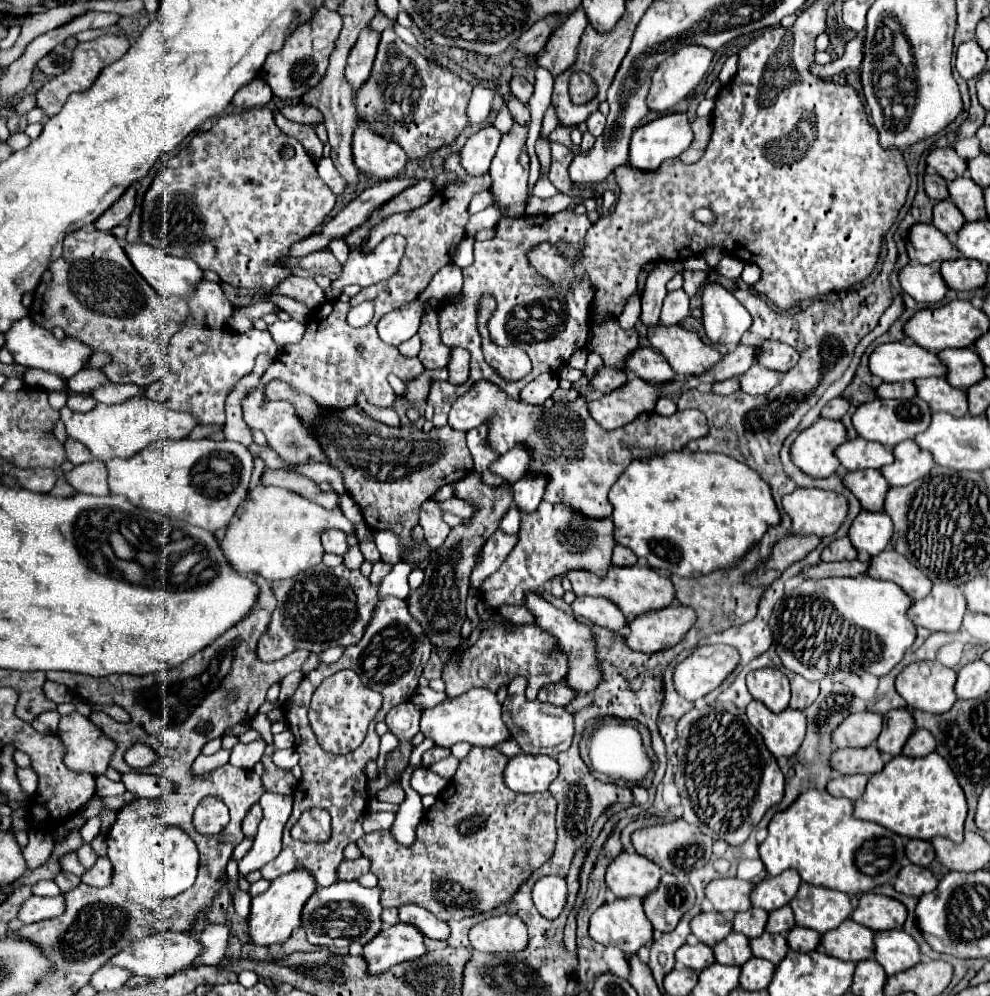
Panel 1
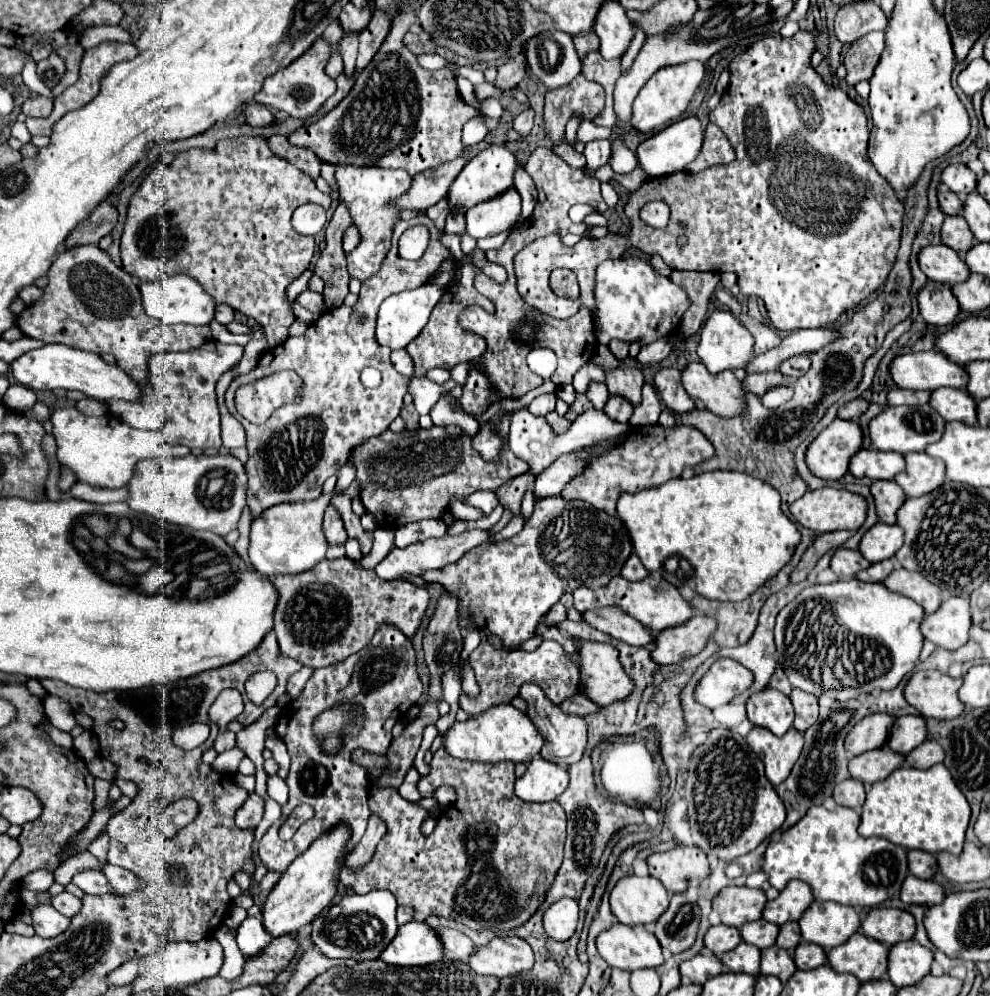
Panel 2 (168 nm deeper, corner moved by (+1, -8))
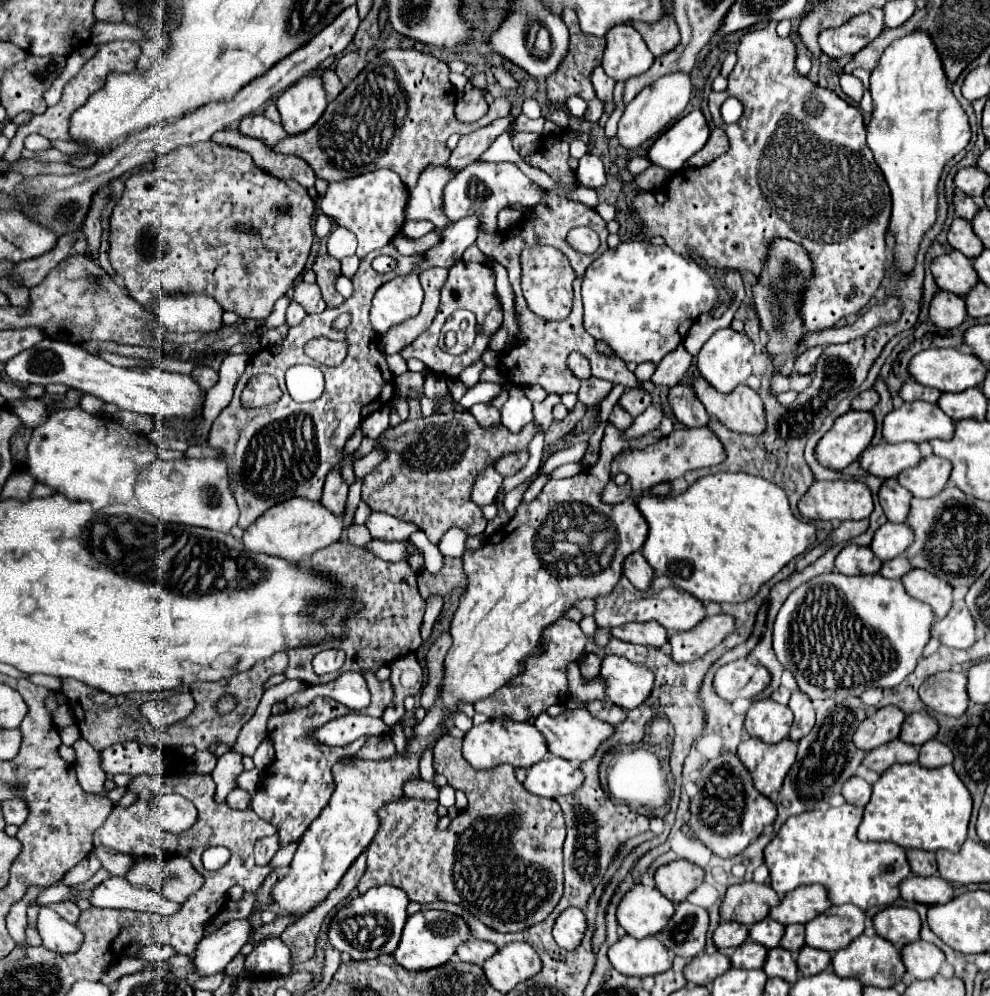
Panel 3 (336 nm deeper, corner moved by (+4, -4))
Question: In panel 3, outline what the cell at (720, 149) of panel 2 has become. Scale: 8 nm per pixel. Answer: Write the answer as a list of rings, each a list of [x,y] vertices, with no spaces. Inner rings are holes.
[[[714,128],[710,132],[710,138],[708,138],[708,144],[704,144],[704,148],[700,152],[696,152],[696,156],[692,156],[692,160],[688,160],[688,166],[706,166],[710,164],[712,160],[716,160],[718,156],[726,154],[730,148],[730,142],[728,142],[728,136],[722,128]]]

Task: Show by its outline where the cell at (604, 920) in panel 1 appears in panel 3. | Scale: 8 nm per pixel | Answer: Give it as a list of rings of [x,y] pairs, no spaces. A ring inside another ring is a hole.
[[[626,934],[610,946],[608,958],[618,972],[638,978],[666,972],[672,966],[670,952],[656,936],[636,940]]]

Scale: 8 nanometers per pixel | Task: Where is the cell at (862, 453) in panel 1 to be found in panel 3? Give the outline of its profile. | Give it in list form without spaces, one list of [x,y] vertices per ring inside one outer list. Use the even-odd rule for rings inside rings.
[[[880,442],[876,446],[866,448],[860,454],[860,466],[874,476],[880,478],[892,478],[898,476],[902,470],[910,468],[912,464],[920,462],[920,450],[912,442],[900,442],[900,444],[888,444]]]

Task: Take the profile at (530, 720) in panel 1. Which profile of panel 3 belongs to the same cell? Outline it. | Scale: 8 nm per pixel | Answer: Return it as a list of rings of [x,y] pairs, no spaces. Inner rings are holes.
[[[574,708],[574,710],[564,710],[562,714],[558,716],[550,716],[548,712],[540,712],[534,720],[534,726],[544,734],[546,742],[548,742],[548,752],[552,756],[558,756],[558,758],[564,758],[564,760],[574,760],[574,762],[584,762],[588,760],[596,748],[600,746],[602,740],[606,740],[614,728],[594,716],[590,716],[586,710],[582,708]]]

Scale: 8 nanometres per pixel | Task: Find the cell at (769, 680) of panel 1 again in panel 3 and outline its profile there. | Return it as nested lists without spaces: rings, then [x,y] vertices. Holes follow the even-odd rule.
[[[772,698],[756,700],[750,704],[744,720],[748,736],[760,738],[768,744],[776,744],[786,738],[792,724],[792,710],[784,704],[774,702]]]

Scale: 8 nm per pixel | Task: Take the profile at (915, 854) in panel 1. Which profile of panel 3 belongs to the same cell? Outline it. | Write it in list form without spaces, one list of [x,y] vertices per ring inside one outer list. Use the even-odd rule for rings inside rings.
[[[908,850],[906,854],[908,854],[908,862],[910,862],[910,868],[912,868],[912,874],[916,874],[916,876],[934,876],[938,872],[934,852]]]

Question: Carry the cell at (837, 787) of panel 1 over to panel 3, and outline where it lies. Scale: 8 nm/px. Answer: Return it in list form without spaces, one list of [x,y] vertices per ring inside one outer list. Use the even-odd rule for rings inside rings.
[[[852,776],[848,782],[844,782],[842,786],[842,796],[848,804],[856,806],[856,808],[864,808],[866,802],[870,800],[872,794],[872,786],[860,778],[860,776]]]

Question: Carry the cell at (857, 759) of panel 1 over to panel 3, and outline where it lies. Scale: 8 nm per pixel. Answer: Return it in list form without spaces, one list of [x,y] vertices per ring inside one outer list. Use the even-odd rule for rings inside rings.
[[[892,740],[884,746],[878,746],[870,752],[866,752],[862,766],[868,770],[874,770],[878,774],[882,774],[886,768],[890,768],[892,764],[906,764],[906,762],[916,762],[918,750],[910,744],[904,744],[902,740]]]

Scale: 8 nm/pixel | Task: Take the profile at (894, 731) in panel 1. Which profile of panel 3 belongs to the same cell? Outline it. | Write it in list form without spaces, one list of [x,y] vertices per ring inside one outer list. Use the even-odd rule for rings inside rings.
[[[914,712],[908,714],[904,720],[900,730],[900,740],[912,746],[920,746],[930,738],[934,738],[936,732],[938,732],[938,724],[932,716],[928,716],[926,712]]]

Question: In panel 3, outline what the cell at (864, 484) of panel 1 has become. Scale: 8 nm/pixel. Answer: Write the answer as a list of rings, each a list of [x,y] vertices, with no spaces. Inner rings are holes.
[[[896,478],[886,480],[882,484],[878,496],[880,496],[880,506],[890,522],[904,522],[906,520],[912,494],[904,486],[900,486]]]

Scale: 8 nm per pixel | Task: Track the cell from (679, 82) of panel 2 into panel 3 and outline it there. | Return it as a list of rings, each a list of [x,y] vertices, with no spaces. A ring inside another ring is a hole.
[[[686,72],[666,74],[660,80],[648,84],[640,90],[640,94],[626,106],[624,116],[618,122],[618,140],[624,148],[636,148],[648,138],[660,134],[676,116],[680,116],[692,96],[692,82]]]

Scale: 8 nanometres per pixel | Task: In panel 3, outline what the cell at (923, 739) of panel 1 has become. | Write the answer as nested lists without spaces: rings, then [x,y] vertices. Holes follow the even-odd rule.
[[[932,738],[920,746],[918,764],[922,764],[924,768],[940,768],[944,764],[952,764],[952,750]]]

